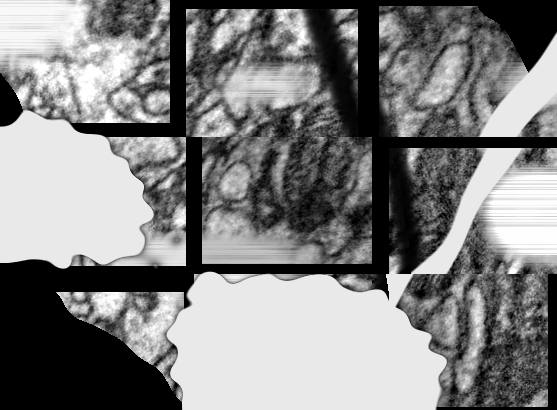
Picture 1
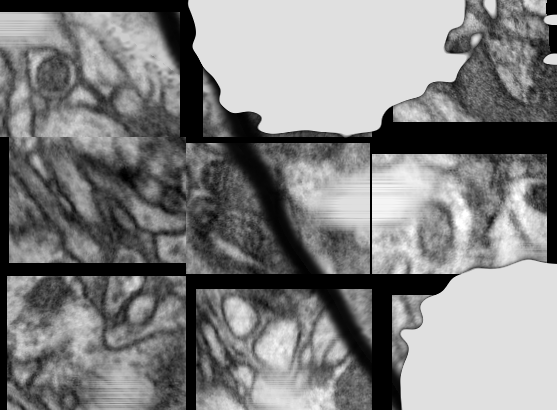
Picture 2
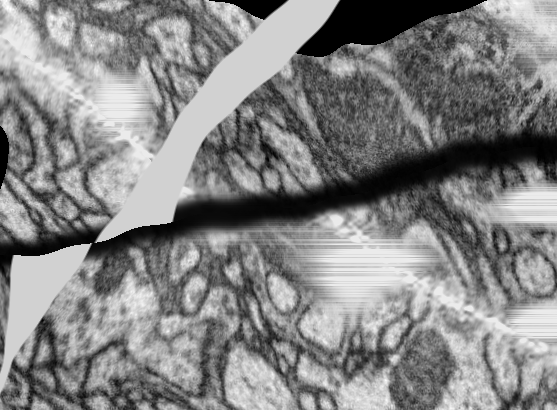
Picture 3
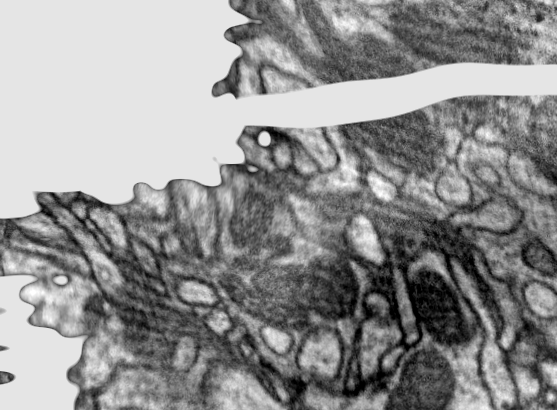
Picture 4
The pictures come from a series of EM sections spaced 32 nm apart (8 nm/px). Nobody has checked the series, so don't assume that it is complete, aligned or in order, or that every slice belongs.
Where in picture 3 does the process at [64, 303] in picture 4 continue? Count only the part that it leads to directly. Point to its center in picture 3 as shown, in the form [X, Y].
[100, 290]

